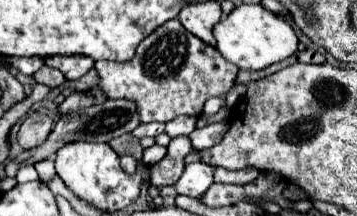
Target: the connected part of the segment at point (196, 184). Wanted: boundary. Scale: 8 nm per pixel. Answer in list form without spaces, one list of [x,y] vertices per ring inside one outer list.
[[[191,162],[185,166],[181,178],[175,182],[177,194],[199,198],[213,184],[213,168],[203,162]]]

